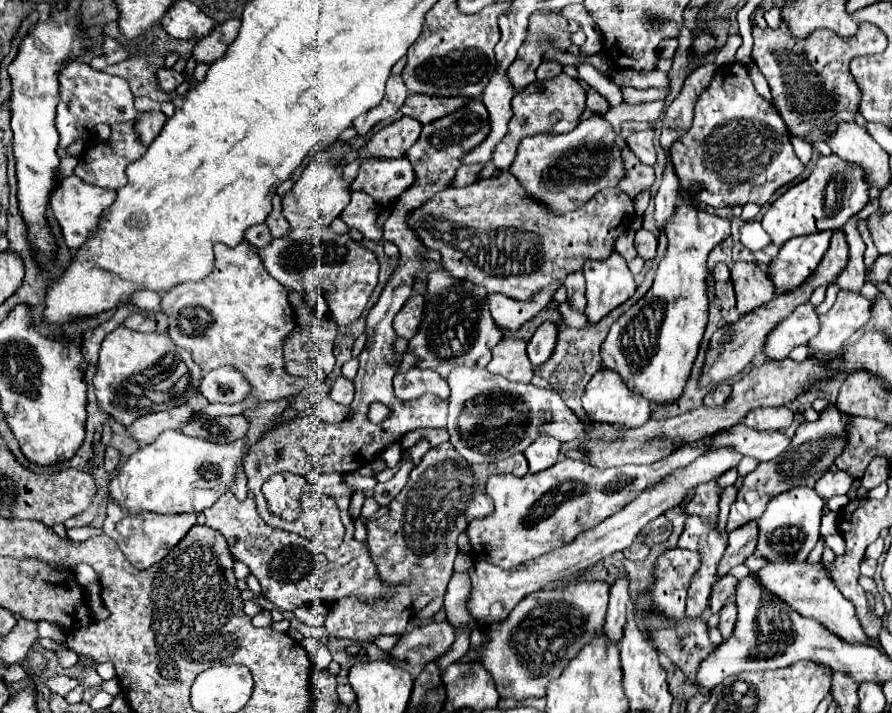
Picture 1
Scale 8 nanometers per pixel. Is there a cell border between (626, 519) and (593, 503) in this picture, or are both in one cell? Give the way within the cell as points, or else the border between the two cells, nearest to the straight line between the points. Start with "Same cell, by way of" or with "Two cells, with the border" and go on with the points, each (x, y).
Two cells, with the border (587, 531), (595, 528), (603, 520), (609, 519), (609, 516), (620, 512), (627, 504), (630, 504), (630, 501), (636, 500), (637, 496), (640, 495)

